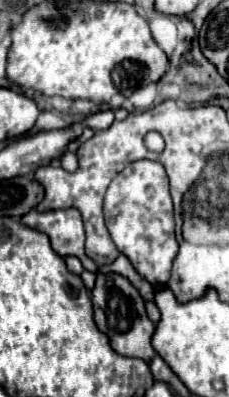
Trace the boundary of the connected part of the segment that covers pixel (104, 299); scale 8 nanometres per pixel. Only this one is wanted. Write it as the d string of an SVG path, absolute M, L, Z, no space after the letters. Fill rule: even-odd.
M105 275L97 277L91 301L93 301L93 309L95 309L95 323L99 327L101 333L105 333L109 337L111 347L125 357L137 357L143 361L151 361L155 353L153 345L151 345L151 337L155 333L155 323L147 317L145 311L145 301L139 295L139 291L129 283L129 279L121 277L121 275L111 275L113 277L113 287L105 291L103 283L105 283Z

